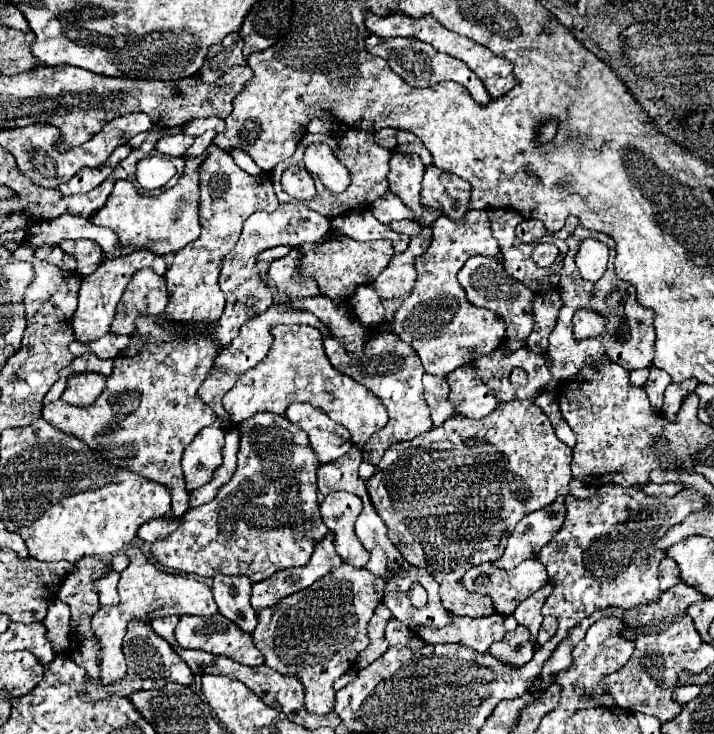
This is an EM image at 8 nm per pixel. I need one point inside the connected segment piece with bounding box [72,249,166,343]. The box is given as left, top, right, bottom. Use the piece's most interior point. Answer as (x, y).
(99, 294)

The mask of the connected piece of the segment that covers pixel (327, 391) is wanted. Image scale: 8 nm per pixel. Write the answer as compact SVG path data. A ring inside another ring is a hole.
M278 325L272 329L274 343L256 367L248 369L224 395L224 407L232 413L232 421L240 423L258 411L272 411L282 415L292 403L310 403L322 409L332 421L344 425L356 447L364 447L372 433L388 423L386 407L366 387L338 373L326 359L322 335L308 325Z

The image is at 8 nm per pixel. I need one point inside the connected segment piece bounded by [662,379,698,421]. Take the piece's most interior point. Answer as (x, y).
(675, 392)

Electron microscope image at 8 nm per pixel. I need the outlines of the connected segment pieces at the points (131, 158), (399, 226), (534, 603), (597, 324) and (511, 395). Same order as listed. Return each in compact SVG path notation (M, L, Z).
M134 149L124 161L120 161L116 167L114 167L114 175L132 175L132 177L128 177L134 185L136 185L136 163L140 161L144 157L144 153L142 151L138 151L138 149Z
M400 219L400 221L392 221L390 223L390 229L396 231L396 233L404 233L404 235L416 235L418 231L422 231L422 227L416 223L416 221L410 221L410 219Z
M548 583L548 585L542 587L536 595L530 595L528 599L524 599L524 601L516 607L516 611L512 613L514 619L516 619L520 625L526 625L526 627L530 629L530 633L532 633L534 639L536 639L538 627L540 627L540 623L542 623L542 613L540 613L540 609L542 609L546 597L548 597L550 591L552 591L550 587L552 587L552 585Z
M580 307L572 317L572 331L578 341L606 333L606 319L592 309Z
M504 383L500 389L496 389L496 391L494 391L494 395L496 395L496 399L498 399L498 403L500 403L500 405L502 405L502 403L508 403L508 401L518 399L518 391L516 391L516 389L510 389L510 385L508 385L508 383Z

